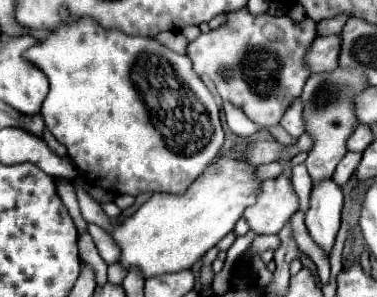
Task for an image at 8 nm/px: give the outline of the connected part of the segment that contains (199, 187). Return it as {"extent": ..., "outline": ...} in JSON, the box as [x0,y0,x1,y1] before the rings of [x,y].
{"extent":[72,143,262,277],"outline":[[[238,143],[230,151],[222,153],[208,169],[180,195],[154,193],[132,217],[122,225],[110,219],[98,201],[94,201],[80,185],[72,183],[82,217],[88,223],[96,223],[106,229],[114,241],[120,245],[120,263],[126,269],[140,267],[144,277],[156,277],[162,273],[174,273],[190,269],[210,247],[214,247],[222,237],[226,237],[236,221],[242,217],[244,209],[254,205],[262,181],[258,179],[258,165],[248,163],[250,143]]]}

